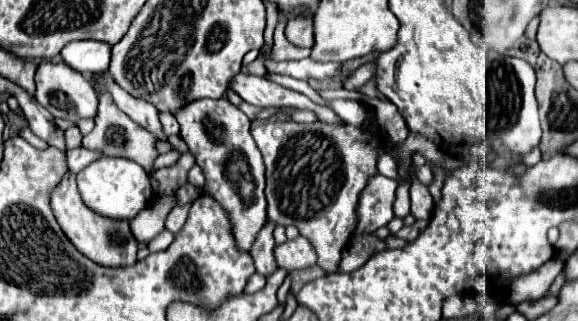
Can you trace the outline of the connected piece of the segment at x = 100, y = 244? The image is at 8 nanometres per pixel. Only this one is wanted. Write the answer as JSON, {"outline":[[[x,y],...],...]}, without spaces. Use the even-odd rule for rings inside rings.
{"outline":[[[74,173],[66,175],[64,181],[60,183],[60,187],[52,190],[52,209],[54,209],[54,215],[56,215],[62,231],[72,241],[72,245],[82,255],[92,259],[94,263],[104,265],[104,267],[130,267],[138,261],[138,257],[136,257],[138,243],[136,243],[136,239],[132,239],[128,221],[112,221],[112,219],[100,217],[98,213],[88,209],[78,195]]]}

